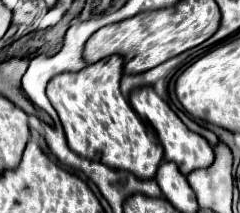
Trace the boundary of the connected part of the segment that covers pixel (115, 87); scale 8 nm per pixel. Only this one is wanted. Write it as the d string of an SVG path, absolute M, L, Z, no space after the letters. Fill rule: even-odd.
M120 55L106 57L78 73L56 75L46 89L46 95L56 109L66 133L68 147L88 161L104 163L110 169L134 173L138 179L152 179L164 157L164 149L154 135L154 129L144 123L120 93L124 61Z

